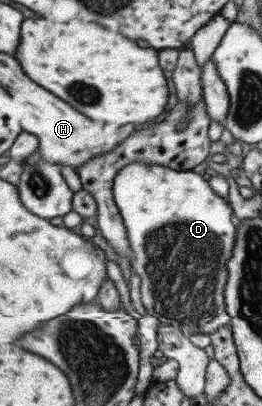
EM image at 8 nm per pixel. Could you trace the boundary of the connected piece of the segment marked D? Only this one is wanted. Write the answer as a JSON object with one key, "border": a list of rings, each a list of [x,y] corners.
{"border":[[[131,162],[127,166],[121,166],[117,170],[112,180],[112,192],[111,197],[114,200],[117,209],[119,209],[119,215],[123,219],[123,225],[125,225],[125,231],[127,231],[127,241],[130,245],[130,254],[133,255],[133,260],[130,262],[131,273],[137,273],[140,279],[140,300],[145,314],[153,316],[158,323],[165,323],[171,325],[177,325],[185,336],[190,334],[211,334],[213,331],[217,331],[220,327],[228,325],[230,317],[226,314],[225,303],[223,303],[225,284],[228,280],[228,273],[226,263],[232,256],[232,251],[235,245],[235,224],[231,222],[231,216],[233,216],[229,203],[225,202],[223,197],[219,197],[209,187],[208,180],[203,179],[200,174],[193,171],[178,171],[171,170],[169,168],[163,168],[159,164],[141,164],[141,162]]]}

